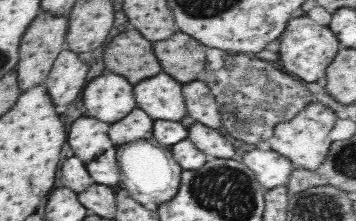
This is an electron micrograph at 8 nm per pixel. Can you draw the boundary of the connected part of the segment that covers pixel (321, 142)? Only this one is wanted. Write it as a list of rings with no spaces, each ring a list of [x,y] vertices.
[[[321,101],[308,103],[293,119],[274,126],[273,135],[268,139],[273,151],[284,155],[295,168],[316,170],[325,161],[329,153],[333,131],[339,118],[337,112]]]

